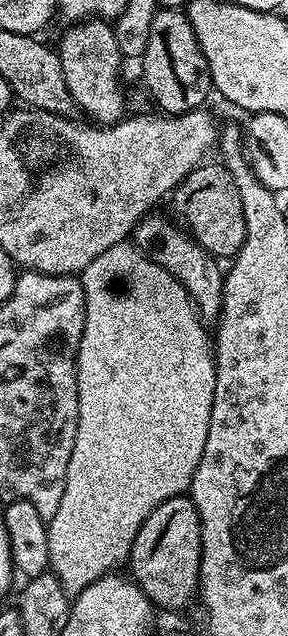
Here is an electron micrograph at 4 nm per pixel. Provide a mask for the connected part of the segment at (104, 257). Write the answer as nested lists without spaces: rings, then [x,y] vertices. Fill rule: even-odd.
[[[130,241],[113,244],[113,248],[105,248],[93,264],[89,264],[81,275],[83,295],[85,296],[85,324],[79,345],[79,358],[75,361],[77,368],[77,388],[79,389],[79,419],[77,420],[77,436],[73,444],[73,452],[67,469],[65,492],[61,496],[61,504],[57,512],[47,522],[49,536],[49,570],[58,578],[68,595],[79,594],[98,578],[104,578],[116,568],[128,561],[133,548],[133,540],[137,540],[137,532],[143,521],[151,515],[165,500],[186,495],[191,488],[193,472],[197,472],[197,464],[201,460],[201,452],[205,452],[205,436],[209,436],[209,420],[215,395],[215,355],[213,342],[207,339],[204,319],[195,313],[191,305],[191,297],[185,292],[181,283],[165,268],[161,268],[148,258],[138,246]]]

